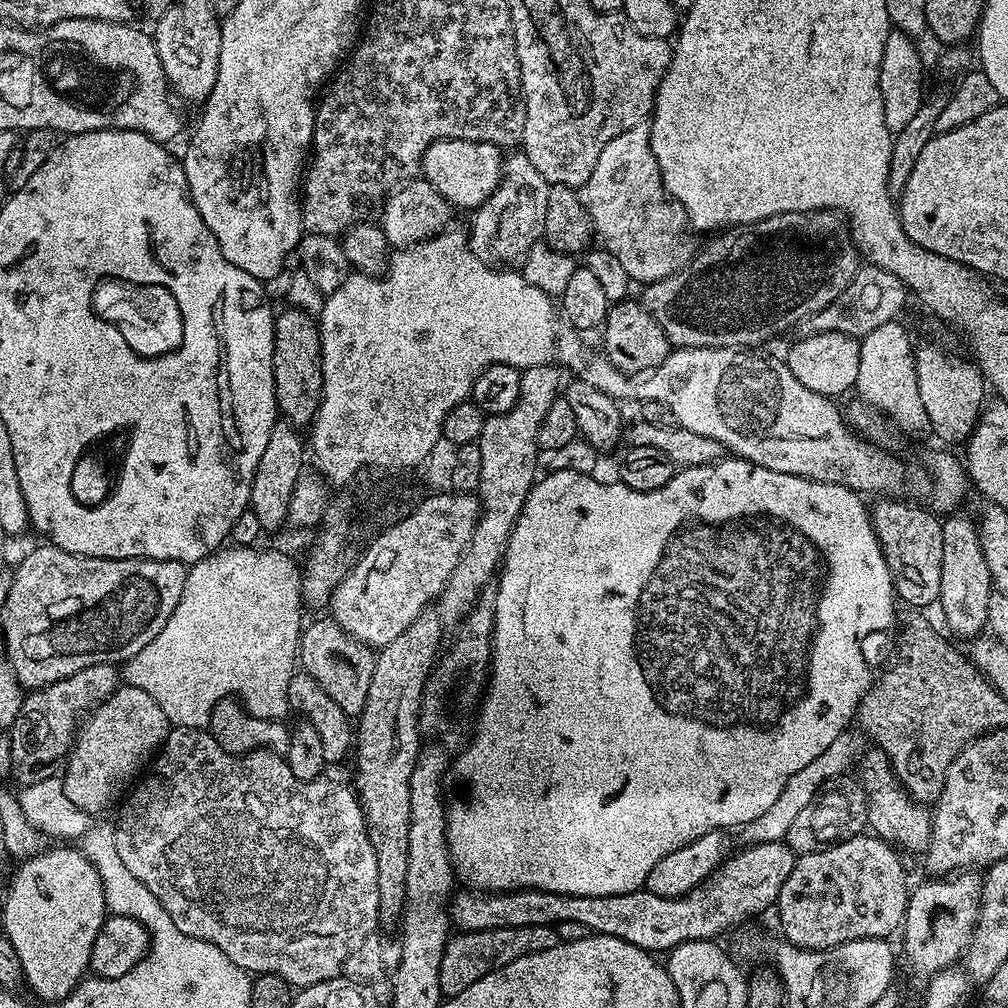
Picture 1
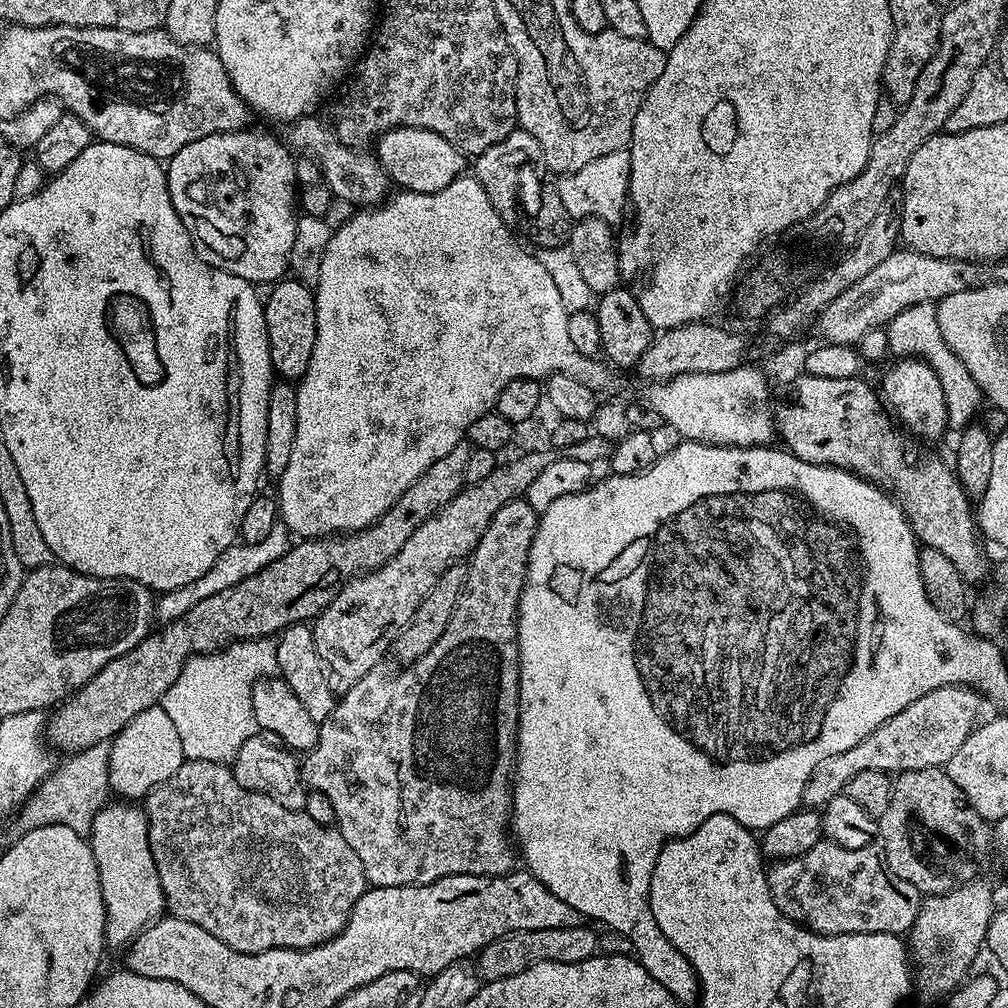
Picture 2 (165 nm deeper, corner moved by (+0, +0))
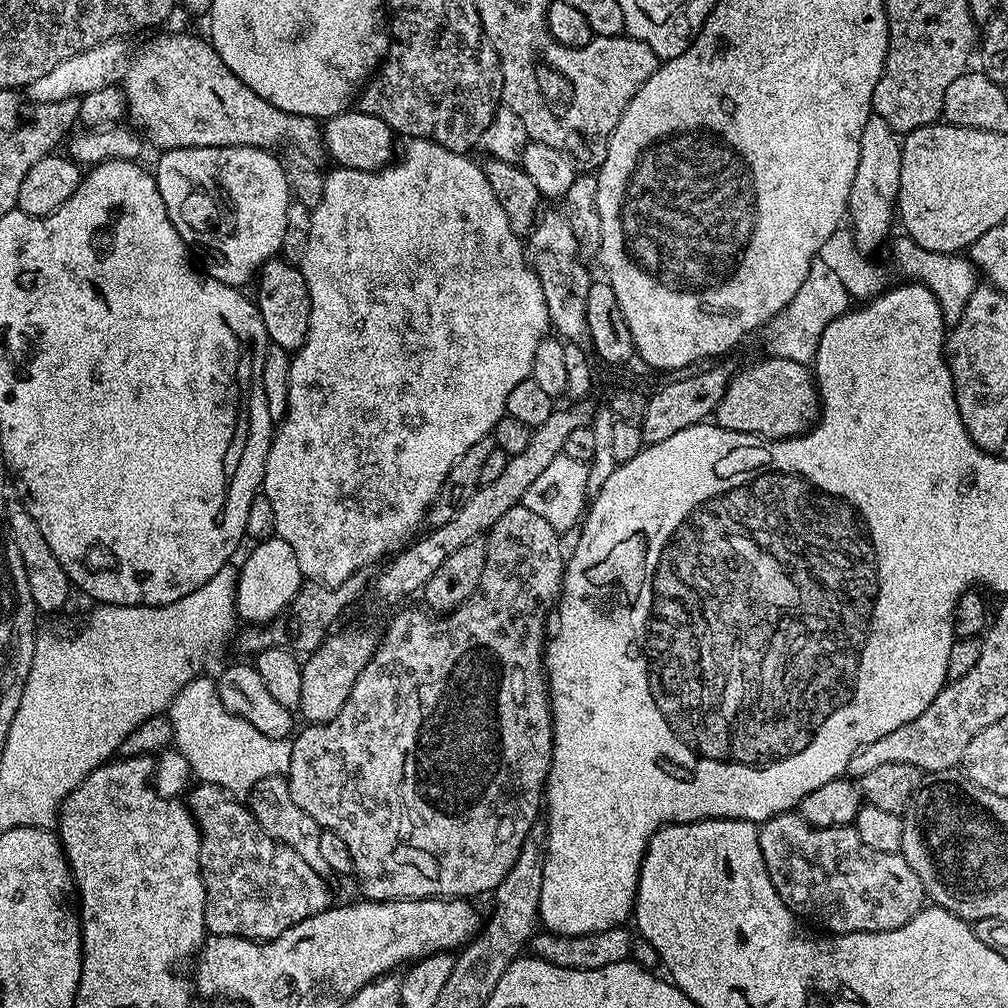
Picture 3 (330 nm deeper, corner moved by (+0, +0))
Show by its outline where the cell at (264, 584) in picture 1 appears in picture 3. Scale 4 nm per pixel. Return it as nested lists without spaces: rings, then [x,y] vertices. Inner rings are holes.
[[[201,674],[186,686],[182,686],[180,693],[168,705],[166,715],[173,728],[174,748],[175,751],[184,755],[186,762],[192,768],[192,775],[197,781],[205,784],[218,784],[228,795],[244,798],[251,793],[258,782],[271,776],[287,773],[292,753],[292,740],[270,738],[258,730],[254,730],[254,726],[250,726],[250,722],[243,716],[236,716],[232,712],[228,712],[220,701],[216,680],[212,678],[207,680],[206,677],[207,675]]]

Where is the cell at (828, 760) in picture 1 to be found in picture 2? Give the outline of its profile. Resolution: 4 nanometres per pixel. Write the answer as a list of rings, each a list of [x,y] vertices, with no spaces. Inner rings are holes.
[[[947,684],[945,688],[922,694],[922,698],[910,702],[906,710],[894,714],[894,718],[886,718],[886,722],[862,738],[858,746],[850,746],[850,750],[842,750],[842,754],[830,754],[830,758],[818,762],[804,791],[803,807],[823,809],[830,798],[841,795],[850,778],[854,778],[854,774],[862,774],[862,770],[899,774],[944,768],[950,758],[954,758],[962,742],[966,742],[972,729],[977,727],[981,719],[980,703],[982,697],[975,688],[959,684]]]

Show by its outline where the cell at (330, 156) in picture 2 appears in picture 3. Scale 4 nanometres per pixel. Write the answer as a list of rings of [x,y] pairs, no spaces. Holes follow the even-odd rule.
[[[176,32],[150,41],[129,59],[122,77],[122,91],[131,127],[156,150],[284,148],[313,158],[322,152],[322,128],[313,117],[278,110],[266,98],[258,98],[222,62],[205,37],[203,40],[200,36]]]

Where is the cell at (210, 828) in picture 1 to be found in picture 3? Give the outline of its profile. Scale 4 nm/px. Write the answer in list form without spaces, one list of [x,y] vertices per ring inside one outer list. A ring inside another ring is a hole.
[[[203,782],[195,785],[197,788],[191,789],[192,797],[187,797],[186,803],[192,809],[192,817],[196,819],[196,825],[200,831],[200,873],[202,874],[202,882],[206,894],[206,904],[204,906],[204,927],[213,936],[240,936],[243,940],[255,940],[257,942],[267,942],[278,938],[290,926],[294,926],[298,922],[302,922],[306,918],[316,916],[319,912],[323,912],[329,907],[328,888],[324,885],[324,880],[320,877],[321,873],[315,868],[311,868],[304,859],[300,857],[294,850],[290,850],[284,844],[280,844],[276,840],[270,838],[270,834],[266,834],[266,830],[262,830],[262,826],[254,818],[251,807],[244,808],[239,799],[235,796],[228,795],[218,784],[205,784]]]

